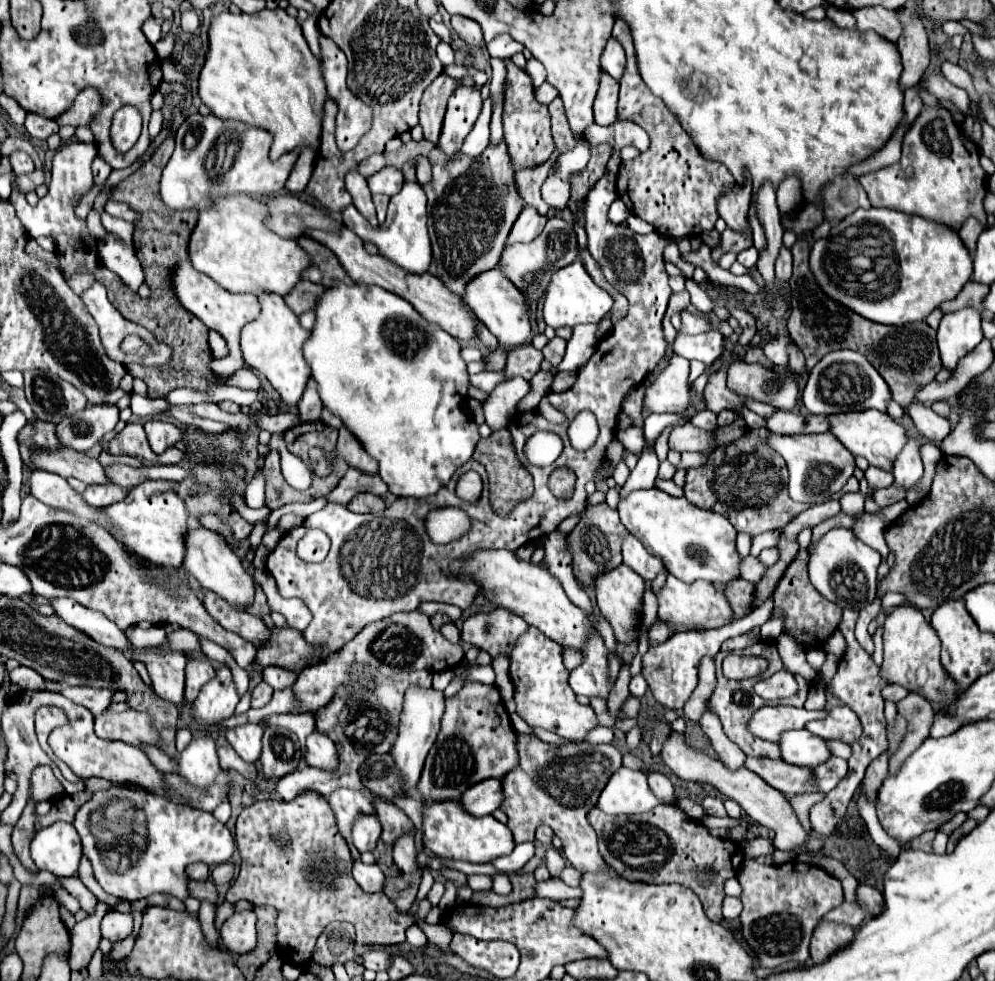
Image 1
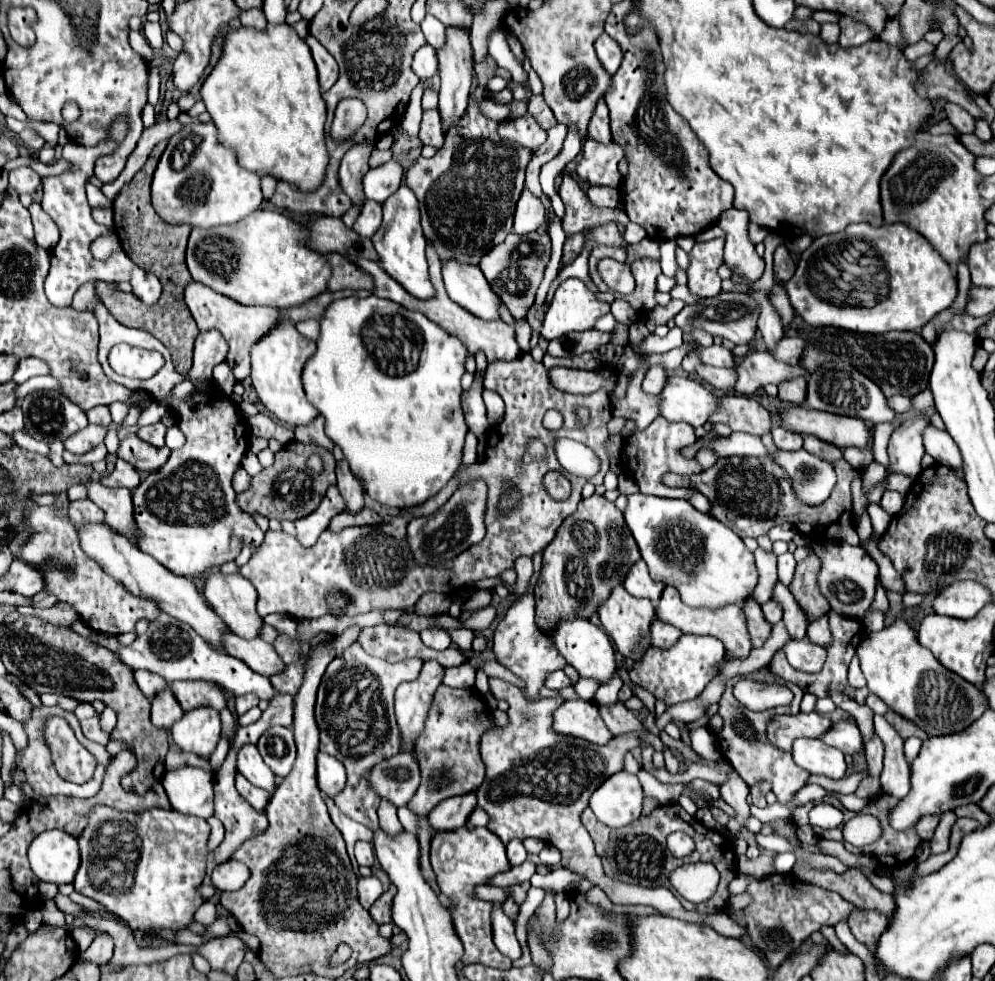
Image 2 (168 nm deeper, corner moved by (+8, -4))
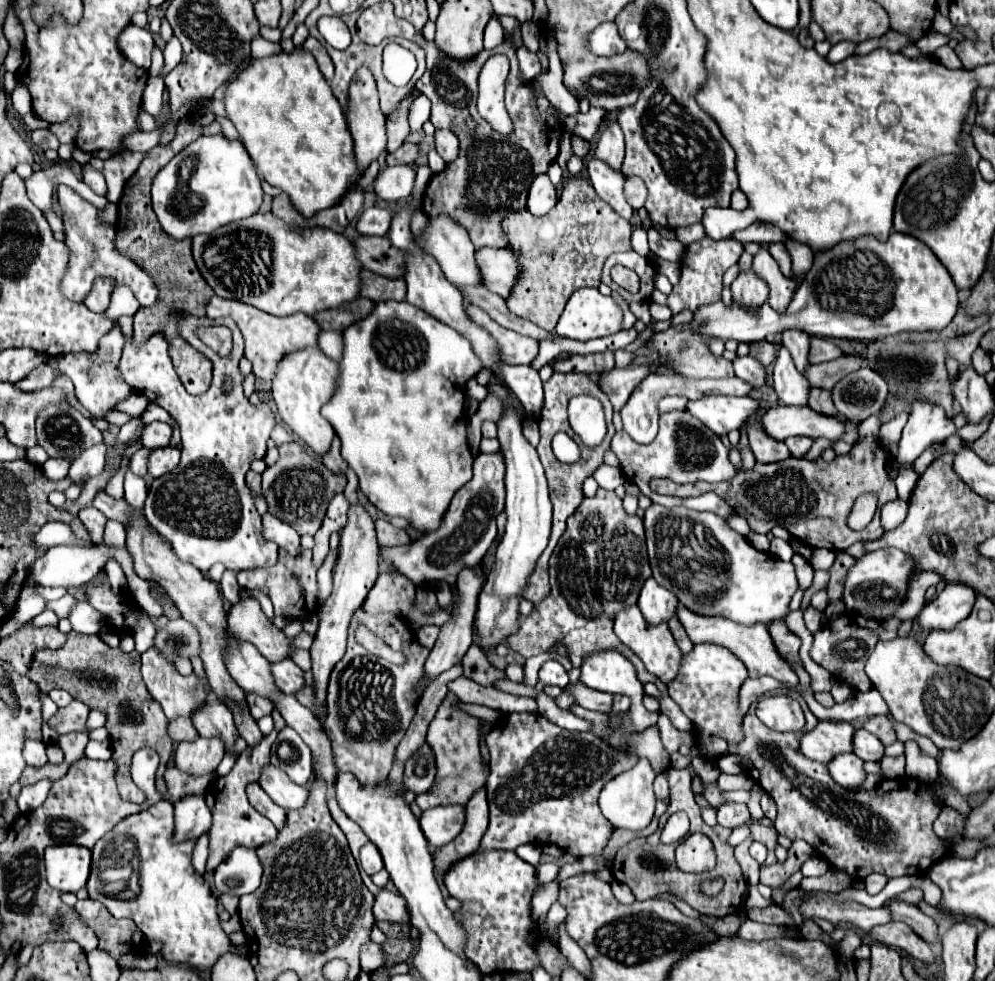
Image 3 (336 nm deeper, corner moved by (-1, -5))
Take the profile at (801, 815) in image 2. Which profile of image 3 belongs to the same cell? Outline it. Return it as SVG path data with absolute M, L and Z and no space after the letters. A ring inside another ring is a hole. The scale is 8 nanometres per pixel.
M756 704L750 706L748 714L744 716L744 740L738 746L738 754L744 758L746 774L762 786L762 790L776 802L778 816L774 820L774 828L778 834L790 838L790 840L802 840L802 838L814 838L814 850L824 858L832 868L846 872L850 878L864 880L872 872L880 872L888 878L896 876L922 876L930 870L932 864L936 864L946 854L946 842L938 838L932 830L934 820L938 818L942 806L936 804L934 794L928 784L916 780L916 778L886 778L880 780L880 784L872 790L846 790L840 784L836 784L828 768L820 762L814 762L800 754L800 738L802 734L814 730L814 714L810 712L808 704L802 706L806 716L806 726L802 732L774 732L766 728L758 716L756 716Z

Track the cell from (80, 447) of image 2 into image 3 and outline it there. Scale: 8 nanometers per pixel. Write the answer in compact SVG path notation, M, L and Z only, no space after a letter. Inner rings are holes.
M106 444L92 446L90 450L84 450L70 466L70 472L66 478L78 486L86 484L90 478L98 476L104 470L104 456L106 456Z

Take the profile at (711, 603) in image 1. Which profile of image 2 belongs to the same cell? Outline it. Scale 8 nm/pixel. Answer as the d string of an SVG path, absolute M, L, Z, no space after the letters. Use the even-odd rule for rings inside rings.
M665 587L655 613L657 613L657 619L681 629L683 633L713 635L713 637L721 639L725 643L725 649L731 651L733 657L747 657L749 651L751 651L751 641L749 641L749 633L747 633L747 627L745 627L745 617L743 617L743 611L741 611L739 605L723 605L723 607L717 607L717 609L689 607L681 601L677 589Z

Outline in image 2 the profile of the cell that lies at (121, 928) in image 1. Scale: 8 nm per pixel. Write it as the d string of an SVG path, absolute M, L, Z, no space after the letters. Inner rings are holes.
M109 933L97 935L95 941L89 945L89 949L81 955L97 965L105 965L113 957L113 937Z

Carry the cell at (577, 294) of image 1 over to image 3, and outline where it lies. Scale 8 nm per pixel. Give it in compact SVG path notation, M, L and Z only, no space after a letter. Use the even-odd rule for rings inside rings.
M582 288L568 300L556 334L572 340L592 340L622 330L622 312L610 296L602 296L598 288Z

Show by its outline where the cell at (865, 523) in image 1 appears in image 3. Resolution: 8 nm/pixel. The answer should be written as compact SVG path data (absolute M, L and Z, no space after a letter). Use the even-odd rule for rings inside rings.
M892 500L882 506L882 530L896 530L904 522L908 512L908 501Z

